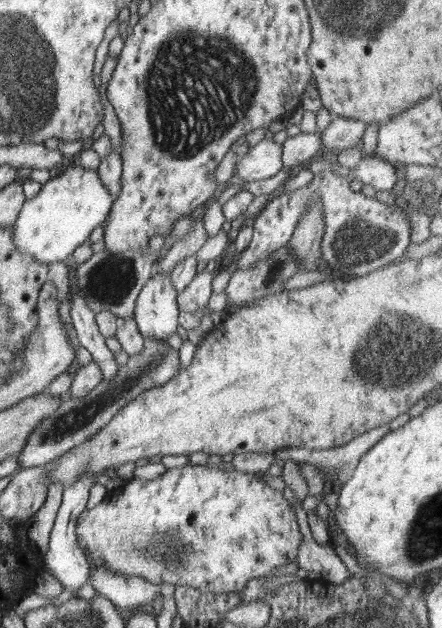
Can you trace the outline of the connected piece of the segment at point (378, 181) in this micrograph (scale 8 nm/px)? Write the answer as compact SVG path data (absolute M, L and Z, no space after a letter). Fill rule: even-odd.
M364 156L362 161L350 170L349 177L357 186L371 184L376 191L396 190L399 184L396 165L390 165L378 156Z

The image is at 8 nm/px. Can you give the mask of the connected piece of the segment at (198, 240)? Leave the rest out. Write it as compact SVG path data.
M199 212L193 222L191 233L172 245L168 253L155 266L154 273L157 271L157 274L170 275L179 262L182 262L187 256L194 255L208 238L201 212Z

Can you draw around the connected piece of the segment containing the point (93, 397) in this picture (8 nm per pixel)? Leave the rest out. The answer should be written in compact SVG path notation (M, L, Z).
M152 338L145 341L142 352L129 356L128 363L119 366L112 380L102 380L98 387L88 393L88 396L76 399L66 397L50 416L38 423L16 456L20 469L45 465L76 445L84 444L106 426L122 407L141 392L168 382L178 372L179 367L178 350L169 346L166 338Z

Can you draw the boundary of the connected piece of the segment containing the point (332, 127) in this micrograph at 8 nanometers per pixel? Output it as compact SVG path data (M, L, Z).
M331 114L331 121L322 134L322 145L328 152L352 149L364 135L365 122L355 118L344 118L337 114Z

